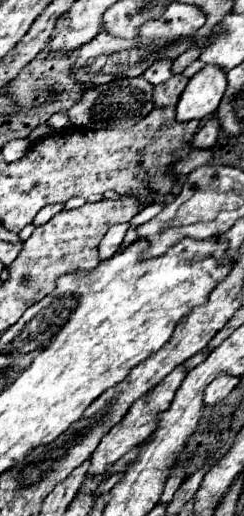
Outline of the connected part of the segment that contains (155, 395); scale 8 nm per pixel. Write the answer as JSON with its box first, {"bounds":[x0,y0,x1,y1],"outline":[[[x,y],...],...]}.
{"bounds":[89,365,187,475],"outline":[[[183,365],[175,367],[175,371],[169,373],[165,381],[161,381],[157,387],[153,387],[147,395],[143,395],[141,399],[137,399],[137,401],[129,407],[129,411],[127,411],[127,415],[121,419],[121,423],[117,423],[117,425],[101,439],[97,451],[93,453],[93,461],[91,461],[91,467],[89,467],[89,475],[99,475],[101,471],[105,471],[107,465],[111,465],[113,461],[117,461],[121,455],[125,455],[125,453],[127,453],[129,449],[133,449],[137,443],[145,441],[145,439],[157,429],[157,415],[159,415],[161,411],[167,411],[167,409],[171,407],[171,401],[173,401],[173,397],[175,397],[175,391],[177,391],[179,385],[183,383],[185,375],[187,375],[187,369],[185,369]]]}

